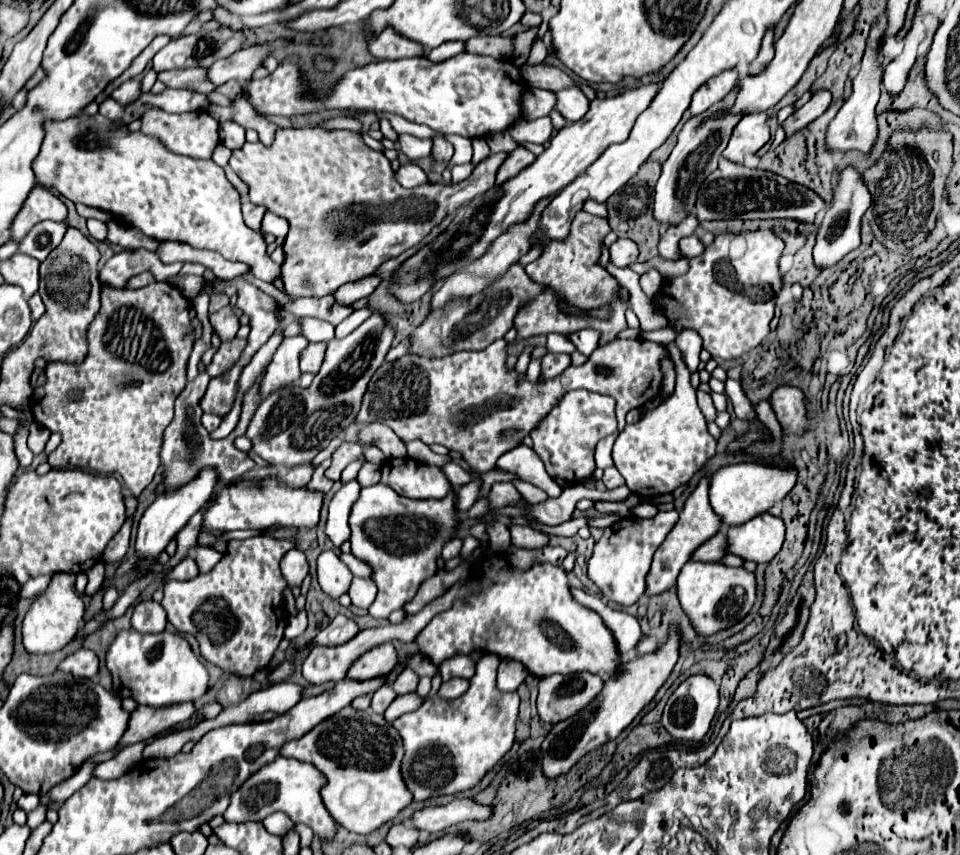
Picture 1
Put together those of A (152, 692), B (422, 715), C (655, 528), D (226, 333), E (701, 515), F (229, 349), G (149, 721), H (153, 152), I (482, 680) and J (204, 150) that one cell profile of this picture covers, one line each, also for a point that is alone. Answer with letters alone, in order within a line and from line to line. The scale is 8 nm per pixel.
A
B I
C
D
E
F
G
H
J

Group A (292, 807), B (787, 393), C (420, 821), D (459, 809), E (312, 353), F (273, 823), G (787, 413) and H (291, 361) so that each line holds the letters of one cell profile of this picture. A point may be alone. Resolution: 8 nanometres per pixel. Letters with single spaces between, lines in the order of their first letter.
A
B G
C D
E
F
H

